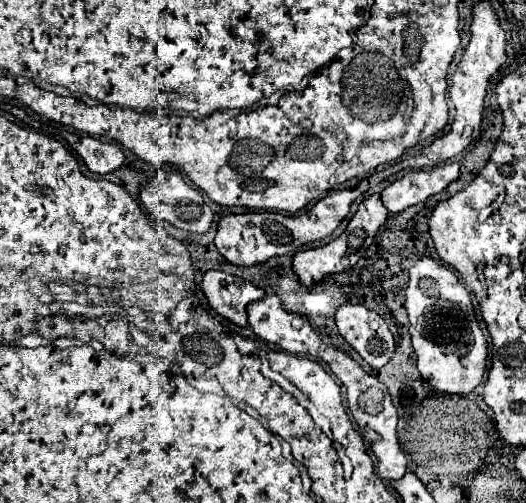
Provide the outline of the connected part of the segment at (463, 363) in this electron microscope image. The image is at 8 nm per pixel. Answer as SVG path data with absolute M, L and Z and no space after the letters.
M421 256L409 270L409 284L405 288L405 296L405 308L411 322L409 334L413 340L413 350L417 354L417 368L421 376L439 392L461 396L469 394L483 380L483 372L487 366L487 340L475 318L475 310L467 288L449 268L441 266L441 262L431 256Z

